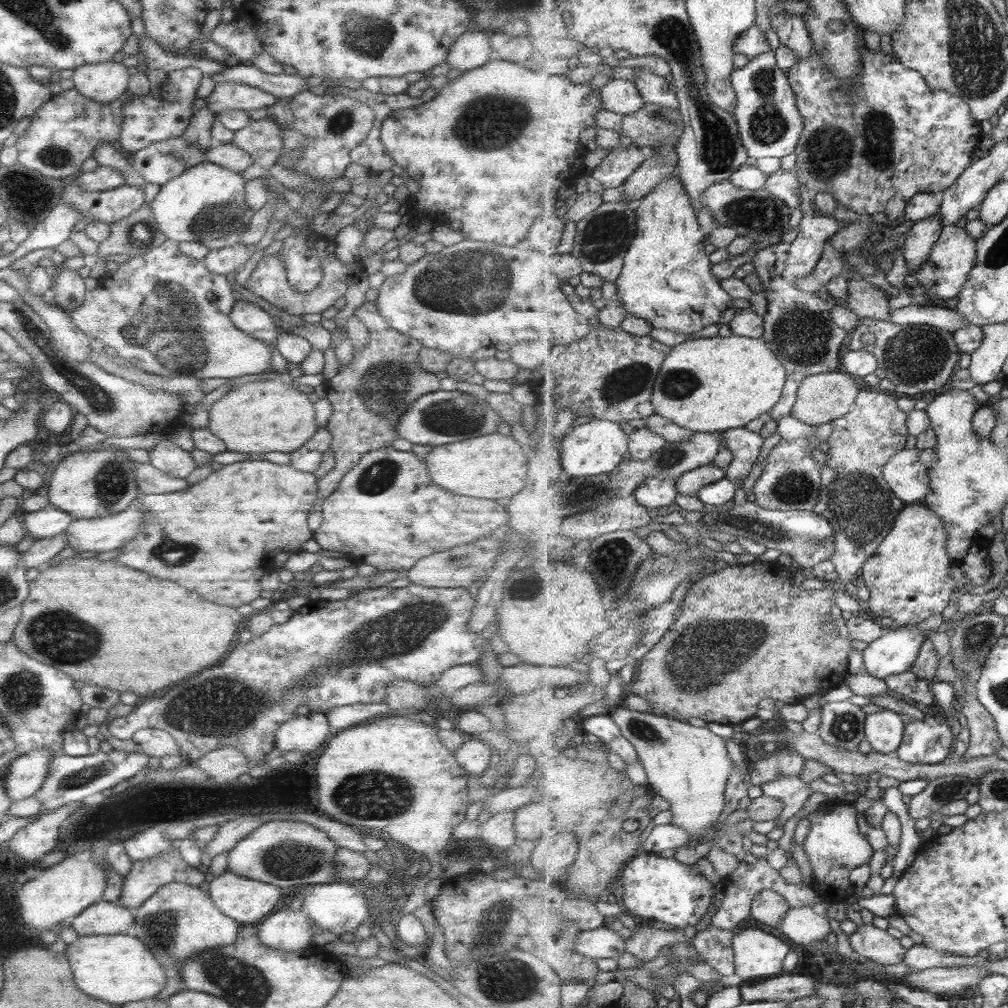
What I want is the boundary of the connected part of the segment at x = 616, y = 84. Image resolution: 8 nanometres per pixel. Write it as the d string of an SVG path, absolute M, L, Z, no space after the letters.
M612 78L600 91L604 108L622 115L639 112L646 106L646 100L633 80Z

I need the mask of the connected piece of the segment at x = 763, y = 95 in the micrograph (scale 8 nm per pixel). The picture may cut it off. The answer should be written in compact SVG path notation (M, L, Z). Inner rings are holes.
M769 51L750 60L733 72L731 82L738 93L733 113L749 156L756 158L789 156L796 152L805 127L790 77L777 66L775 51Z

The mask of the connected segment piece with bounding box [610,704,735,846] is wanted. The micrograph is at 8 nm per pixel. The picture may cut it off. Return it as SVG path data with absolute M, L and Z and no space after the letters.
M620 704L610 714L614 722L621 727L622 735L637 748L639 761L648 777L646 786L651 793L663 797L671 804L669 810L673 814L672 823L675 826L685 827L685 830L691 834L691 842L697 843L694 846L705 842L707 838L710 838L712 831L707 829L707 832L703 834L703 830L721 816L726 806L727 784L731 780L731 772L735 770L735 764L725 746L726 735L718 735L708 727L699 728L676 718L629 710Z

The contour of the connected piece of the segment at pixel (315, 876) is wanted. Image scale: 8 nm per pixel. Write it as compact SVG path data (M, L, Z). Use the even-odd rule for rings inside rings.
M265 821L254 828L227 852L226 871L249 880L273 884L283 890L293 884L323 884L345 882L334 874L337 847L325 832L307 823L294 821Z

